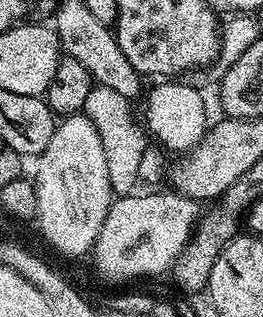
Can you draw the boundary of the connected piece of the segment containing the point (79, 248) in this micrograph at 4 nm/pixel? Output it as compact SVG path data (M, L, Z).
M84 112L74 113L64 119L56 122L53 134L51 135L51 143L47 143L47 147L36 158L35 164L37 164L37 177L32 178L33 190L35 191L35 199L37 200L37 215L35 218L35 225L41 228L41 233L62 253L65 257L81 257L92 250L95 239L99 235L99 227L103 227L103 219L107 219L107 211L109 206L113 204L115 200L115 194L108 179L107 169L107 156L103 151L102 140L99 137L98 131L95 129L95 123L91 118L87 117Z

